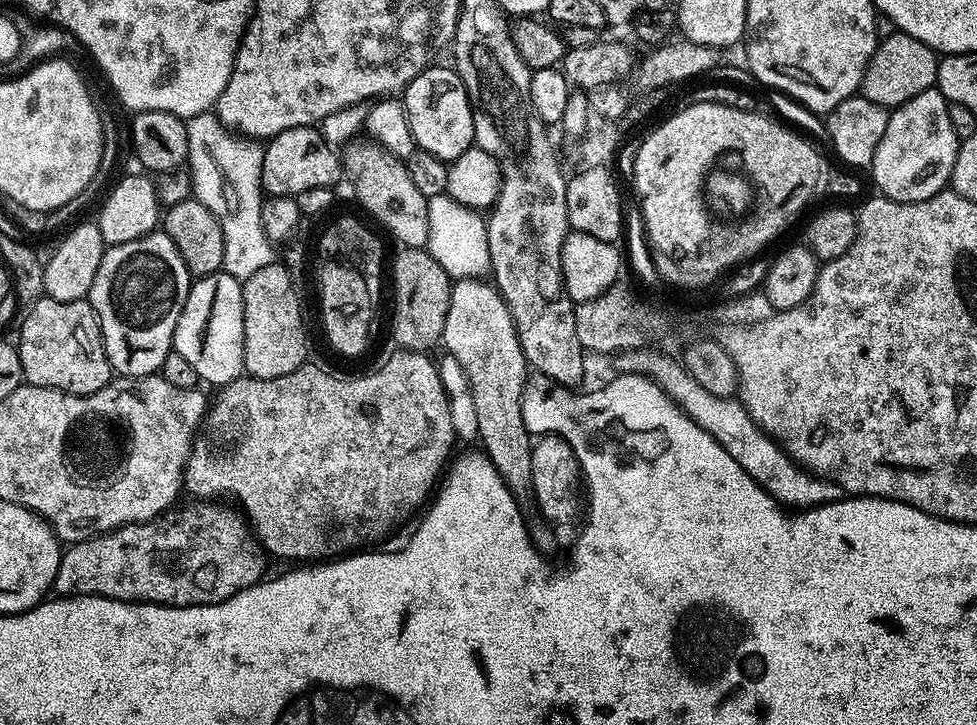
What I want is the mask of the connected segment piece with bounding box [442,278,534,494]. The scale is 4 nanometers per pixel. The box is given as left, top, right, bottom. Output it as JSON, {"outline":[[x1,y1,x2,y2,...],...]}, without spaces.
{"outline":[[469,278,453,283,442,344,443,347,448,347,449,354,460,363,461,370,468,375,468,384,472,387,472,412,476,415,476,428,480,431,480,440,484,443,488,460,496,467,498,474,513,493,527,493,532,486,534,440,524,428,523,403,524,382,530,375,530,369,524,358,508,303,504,301,495,283,484,278]]}

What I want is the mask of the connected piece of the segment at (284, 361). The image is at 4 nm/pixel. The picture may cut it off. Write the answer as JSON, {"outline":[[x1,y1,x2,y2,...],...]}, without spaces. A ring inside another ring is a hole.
{"outline":[[274,262,270,266,262,266,262,270,258,270,258,274,250,274,248,280,243,281,244,290,244,371,249,376,257,376,265,380,266,378,282,378,282,374,290,374,294,370,298,370,309,359,308,356,308,336,304,333,304,312,300,309,300,296,296,293,298,288,297,281,292,279,288,269,283,263]]}

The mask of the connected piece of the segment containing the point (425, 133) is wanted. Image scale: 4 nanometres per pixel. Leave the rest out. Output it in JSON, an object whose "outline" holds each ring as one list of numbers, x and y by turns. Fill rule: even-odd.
{"outline":[[436,67,424,68,422,74,415,76,404,87,402,103,417,149,434,154,434,158,439,160,451,162,458,158,458,154,466,154,466,150,473,147,476,138,474,118,466,86,455,67]]}

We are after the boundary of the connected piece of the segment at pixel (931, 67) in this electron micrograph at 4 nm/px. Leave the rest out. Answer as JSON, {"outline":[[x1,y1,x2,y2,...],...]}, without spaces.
{"outline":[[897,30,890,38,877,43,874,54,860,83,859,95,870,102,889,110,910,102,910,98,918,98,928,88,936,87,936,75,941,57,926,42,918,42,918,38,910,38,910,34]]}

